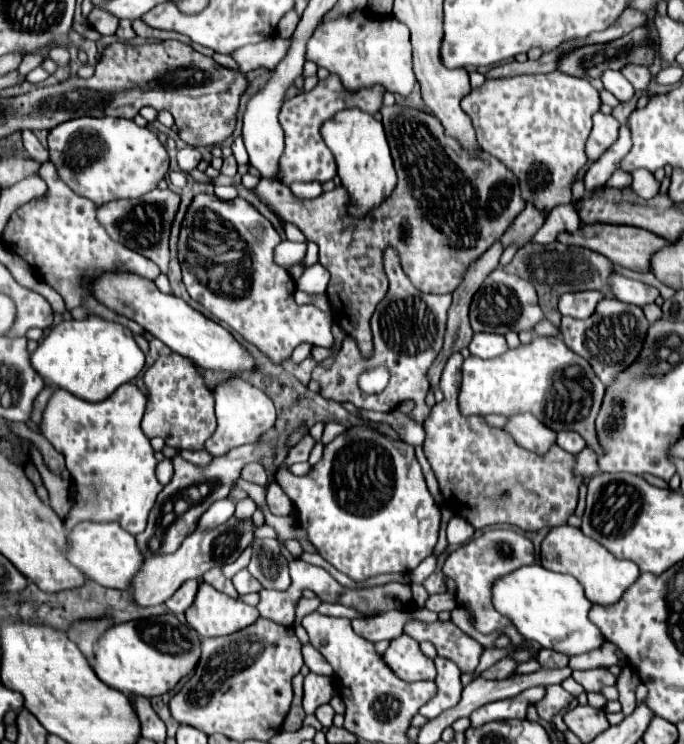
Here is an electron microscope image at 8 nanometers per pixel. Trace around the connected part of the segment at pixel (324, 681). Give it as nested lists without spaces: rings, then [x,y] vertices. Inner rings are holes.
[[[310,673],[304,679],[304,711],[306,715],[314,715],[314,711],[324,705],[330,703],[330,699],[336,695],[336,687],[334,687],[334,679],[332,677],[324,677],[324,675],[314,675]]]

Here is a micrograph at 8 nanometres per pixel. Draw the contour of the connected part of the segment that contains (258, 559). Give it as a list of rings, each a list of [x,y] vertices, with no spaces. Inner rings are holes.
[[[256,539],[248,571],[264,589],[284,591],[290,585],[286,557],[280,553],[280,543],[276,539]]]

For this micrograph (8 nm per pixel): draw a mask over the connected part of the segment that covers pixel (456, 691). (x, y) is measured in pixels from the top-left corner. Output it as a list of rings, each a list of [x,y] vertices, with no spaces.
[[[436,657],[434,659],[436,669],[438,669],[438,677],[436,677],[436,685],[438,685],[438,693],[434,699],[430,699],[418,713],[424,715],[426,719],[434,719],[438,717],[442,711],[458,705],[460,701],[460,693],[462,693],[462,683],[460,683],[460,669],[458,665]]]

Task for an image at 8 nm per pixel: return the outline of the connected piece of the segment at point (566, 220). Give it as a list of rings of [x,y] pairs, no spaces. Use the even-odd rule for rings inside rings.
[[[558,205],[550,211],[546,223],[532,237],[532,243],[554,243],[560,233],[564,231],[574,233],[578,229],[580,229],[580,217],[576,209],[572,205]]]

